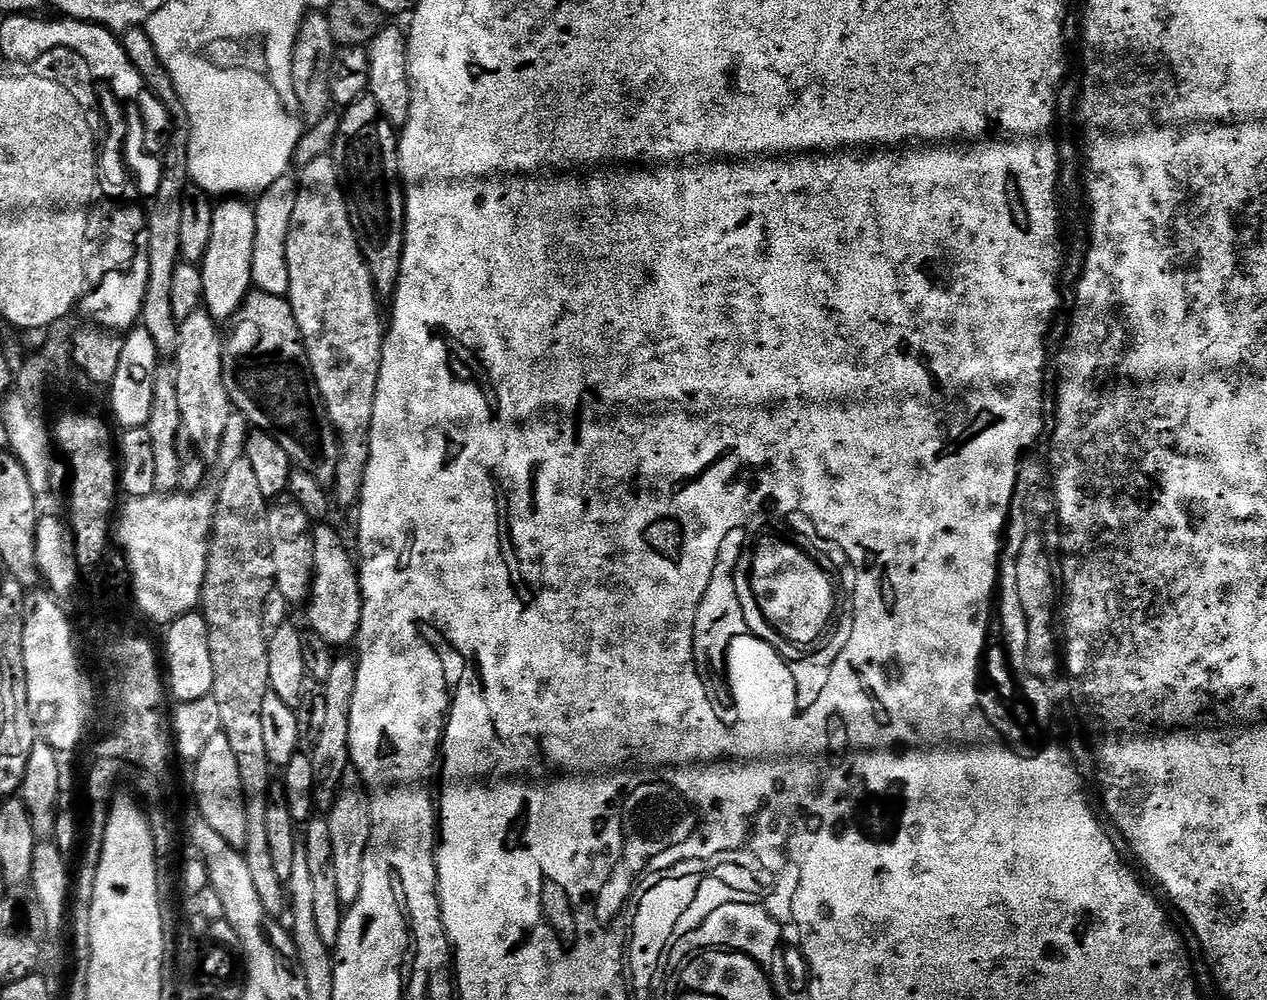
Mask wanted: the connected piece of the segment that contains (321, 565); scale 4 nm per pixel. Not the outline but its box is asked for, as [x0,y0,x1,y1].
[308,526,364,646]

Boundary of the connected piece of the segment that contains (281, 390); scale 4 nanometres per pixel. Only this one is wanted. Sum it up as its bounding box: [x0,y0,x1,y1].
[222,290,340,485]

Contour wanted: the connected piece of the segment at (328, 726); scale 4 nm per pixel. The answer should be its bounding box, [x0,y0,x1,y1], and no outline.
[310,655,358,809]

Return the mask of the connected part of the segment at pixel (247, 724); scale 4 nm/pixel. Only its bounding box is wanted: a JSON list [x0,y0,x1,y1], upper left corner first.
[200,459,290,918]

